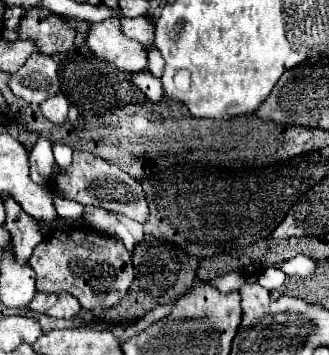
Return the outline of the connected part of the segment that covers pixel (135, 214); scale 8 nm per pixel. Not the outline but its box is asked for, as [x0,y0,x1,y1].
[53,151,149,223]

